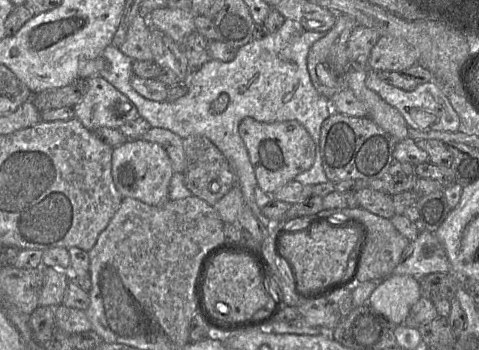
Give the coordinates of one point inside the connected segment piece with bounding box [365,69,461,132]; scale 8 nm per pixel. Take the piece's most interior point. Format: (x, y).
(426, 107)

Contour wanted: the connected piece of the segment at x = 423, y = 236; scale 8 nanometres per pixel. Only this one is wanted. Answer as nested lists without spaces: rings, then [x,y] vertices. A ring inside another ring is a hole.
[[[419,232],[393,271],[396,275],[422,278],[431,273],[450,272],[446,252],[434,232]]]

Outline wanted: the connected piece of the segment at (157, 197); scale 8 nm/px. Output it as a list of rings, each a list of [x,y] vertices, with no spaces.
[[[127,139],[113,148],[111,174],[114,185],[123,198],[135,198],[153,206],[164,204],[169,199],[169,184],[173,173],[172,162],[166,150],[158,143]]]

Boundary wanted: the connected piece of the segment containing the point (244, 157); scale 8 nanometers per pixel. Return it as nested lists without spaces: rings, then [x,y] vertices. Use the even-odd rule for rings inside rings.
[[[285,18],[283,25],[276,32],[266,34],[258,40],[251,40],[238,48],[231,61],[210,59],[203,64],[195,73],[190,74],[187,93],[175,101],[153,101],[136,92],[130,83],[134,60],[112,44],[107,46],[101,55],[106,60],[106,69],[99,76],[124,94],[135,105],[139,117],[144,118],[151,127],[170,130],[183,139],[190,135],[208,138],[232,167],[236,175],[236,185],[242,192],[243,204],[249,207],[260,222],[268,222],[255,201],[257,180],[238,127],[247,117],[263,123],[298,121],[313,139],[316,154],[311,168],[296,176],[294,181],[304,185],[328,181],[321,162],[320,130],[333,109],[330,100],[320,94],[313,85],[307,68],[309,50],[324,34],[306,30],[299,22]],[[220,95],[228,97],[228,104],[222,112],[215,112],[211,104]]]

